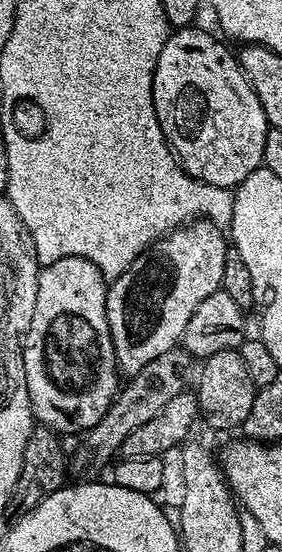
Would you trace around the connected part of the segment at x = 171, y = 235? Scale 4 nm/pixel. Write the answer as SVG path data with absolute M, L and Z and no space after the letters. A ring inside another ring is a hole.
M195 221L184 222L160 235L147 250L142 251L136 257L133 265L125 269L125 273L121 273L121 277L114 279L108 286L107 320L111 326L115 357L118 366L124 372L127 370L127 373L134 373L145 369L145 365L157 361L161 353L176 350L185 333L185 325L189 325L189 317L193 317L197 305L201 305L205 297L209 297L214 291L222 288L229 250L228 236L218 222L193 222Z

